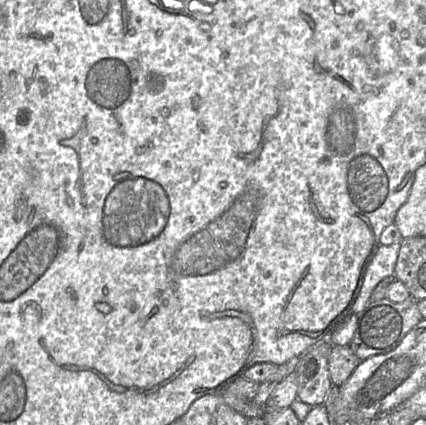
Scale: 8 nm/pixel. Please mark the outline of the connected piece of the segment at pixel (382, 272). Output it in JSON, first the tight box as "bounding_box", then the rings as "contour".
{"bounding_box":[351,242,400,314],"contour":[[[400,242],[378,247],[366,268],[362,287],[351,307],[352,314],[361,313],[370,303],[371,294],[378,283],[384,278],[394,275],[400,247]]]}

